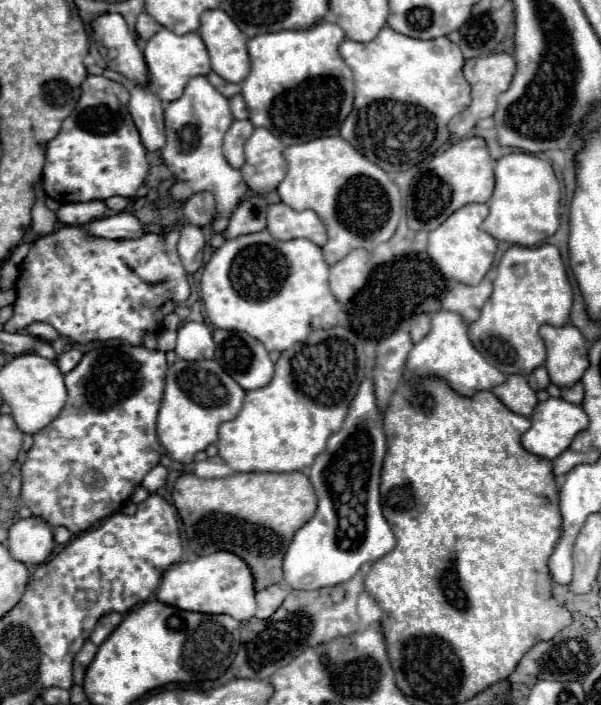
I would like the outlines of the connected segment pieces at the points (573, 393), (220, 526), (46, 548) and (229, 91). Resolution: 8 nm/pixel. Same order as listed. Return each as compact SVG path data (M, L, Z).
M578 381L578 383L574 383L572 387L562 387L560 391L562 391L562 397L564 397L566 401L570 401L570 403L580 405L580 403L582 403L582 399L584 399L584 387L582 387L582 383L580 383L580 381Z
M302 471L234 473L220 479L200 479L194 473L186 473L174 483L172 499L186 523L192 551L208 555L218 549L228 549L240 555L252 569L256 591L282 581L282 557L294 533L316 511L314 487Z
M34 515L28 519L20 519L10 527L10 535L6 541L14 559L26 565L44 563L54 549L54 535L44 519L36 519Z
M210 73L208 79L210 79L210 83L212 83L224 97L228 97L228 99L230 99L232 95L238 95L238 93L240 93L240 85L236 85L236 83L228 83L228 81L220 79L220 75L216 75L216 73Z

